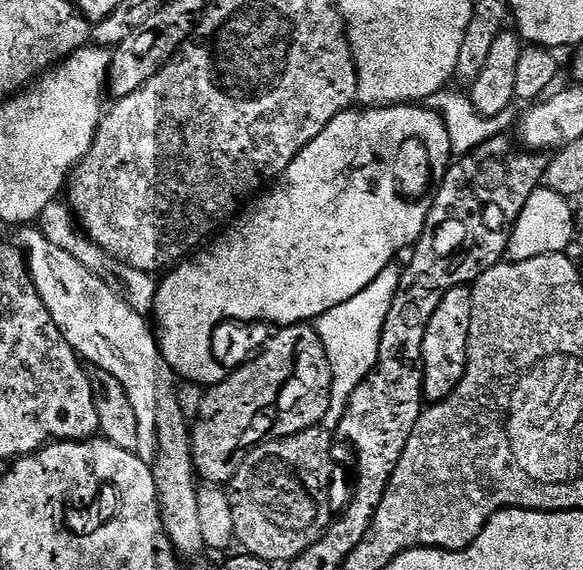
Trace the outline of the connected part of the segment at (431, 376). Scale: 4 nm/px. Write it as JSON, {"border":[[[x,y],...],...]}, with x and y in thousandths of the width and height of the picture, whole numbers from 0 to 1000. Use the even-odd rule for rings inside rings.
{"border":[[[782,502],[760,519],[753,540],[746,540],[746,554],[739,554],[739,568],[732,568],[732,582],[726,589],[726,625],[722,639],[729,651],[727,696],[738,707],[756,705],[794,667],[801,639],[801,596],[808,582],[808,540],[811,512],[804,502]]]}

